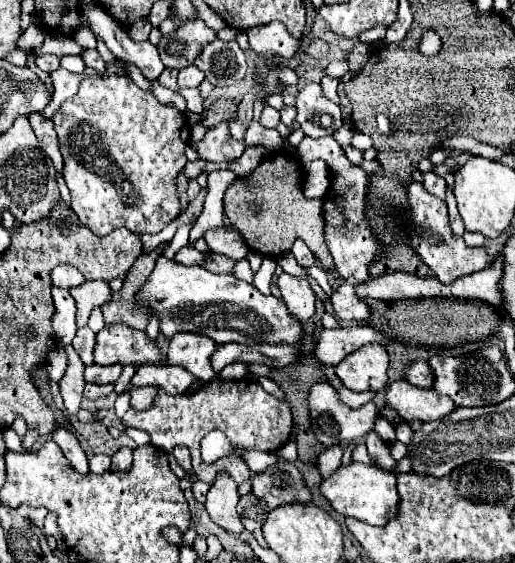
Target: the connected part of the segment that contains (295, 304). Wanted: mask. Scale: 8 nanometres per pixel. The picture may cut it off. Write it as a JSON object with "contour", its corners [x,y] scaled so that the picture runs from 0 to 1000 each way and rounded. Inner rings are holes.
{"contour":[[[548,485],[536,496],[536,510],[544,513],[548,531],[551,531],[563,560],[583,567],[586,574],[610,560],[614,524],[610,524],[606,510],[598,506],[594,492],[571,492],[571,488]]]}

